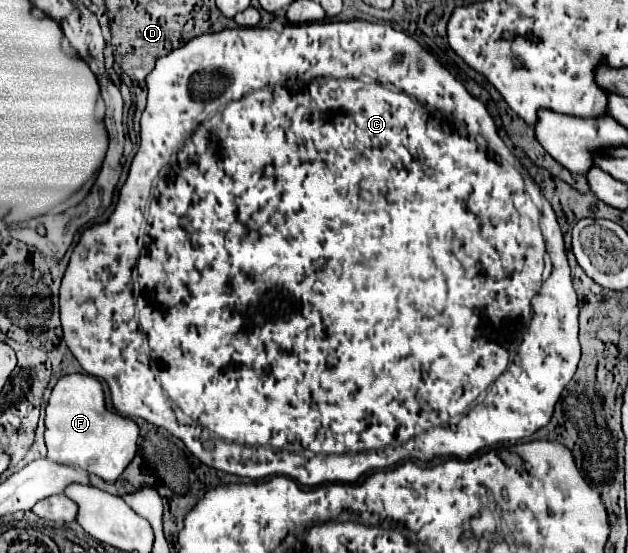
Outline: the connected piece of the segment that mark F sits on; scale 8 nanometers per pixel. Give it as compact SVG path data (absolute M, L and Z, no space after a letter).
M64 375L52 389L46 405L46 447L48 459L78 465L104 481L116 481L136 455L138 425L130 417L106 411L104 391L92 375Z

